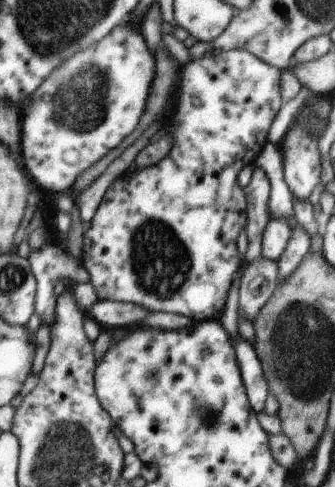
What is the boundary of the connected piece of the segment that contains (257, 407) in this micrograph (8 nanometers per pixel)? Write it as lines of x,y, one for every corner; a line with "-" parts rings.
237,337
231,340
234,355
237,357
238,368
241,370
242,383
245,385
246,397
255,413
263,412
262,408
269,394
265,373
262,371
261,361
257,352
248,340

